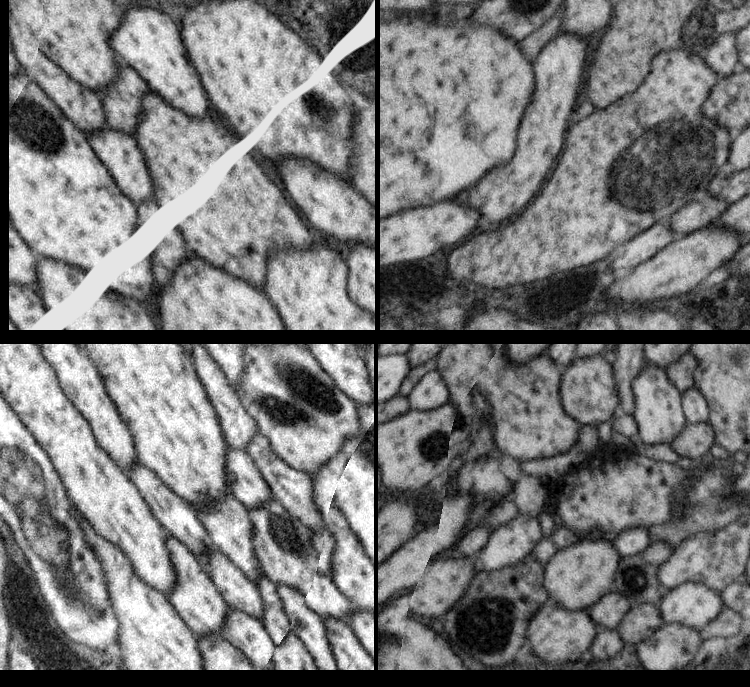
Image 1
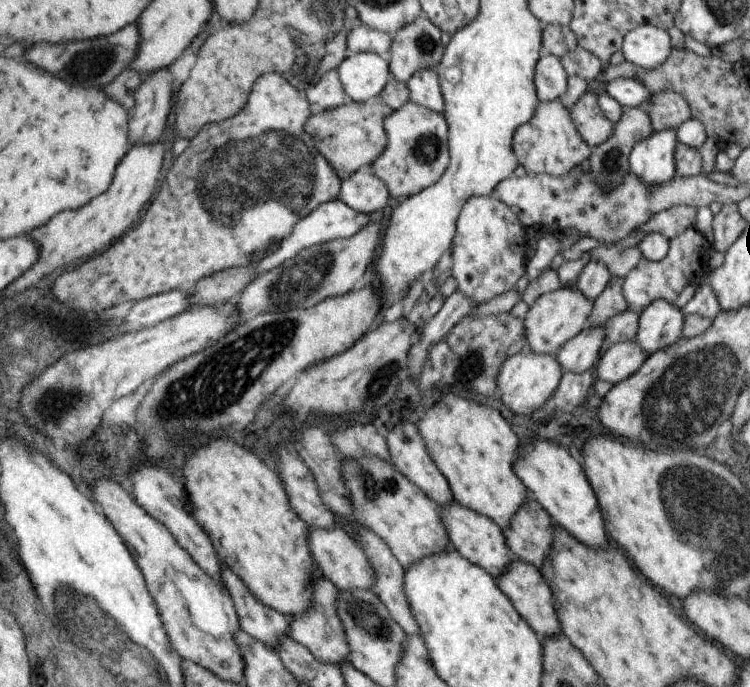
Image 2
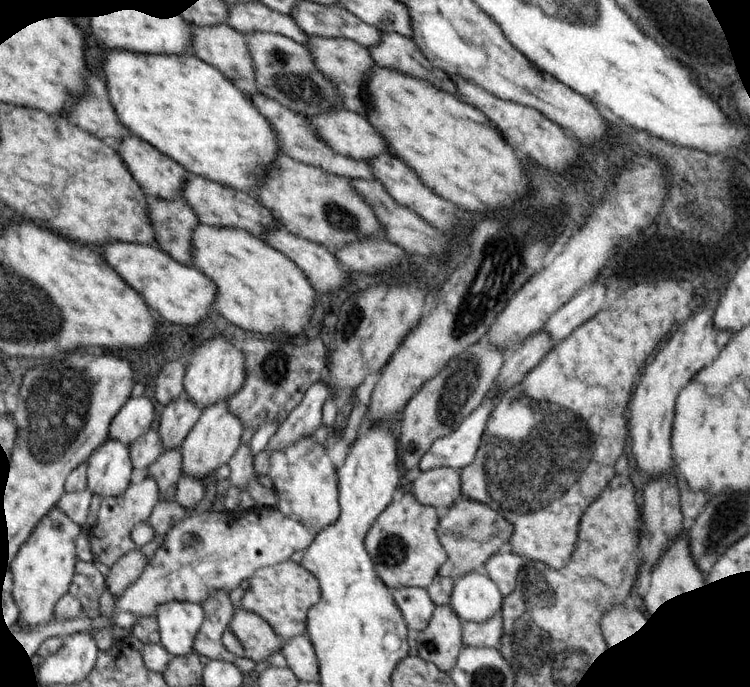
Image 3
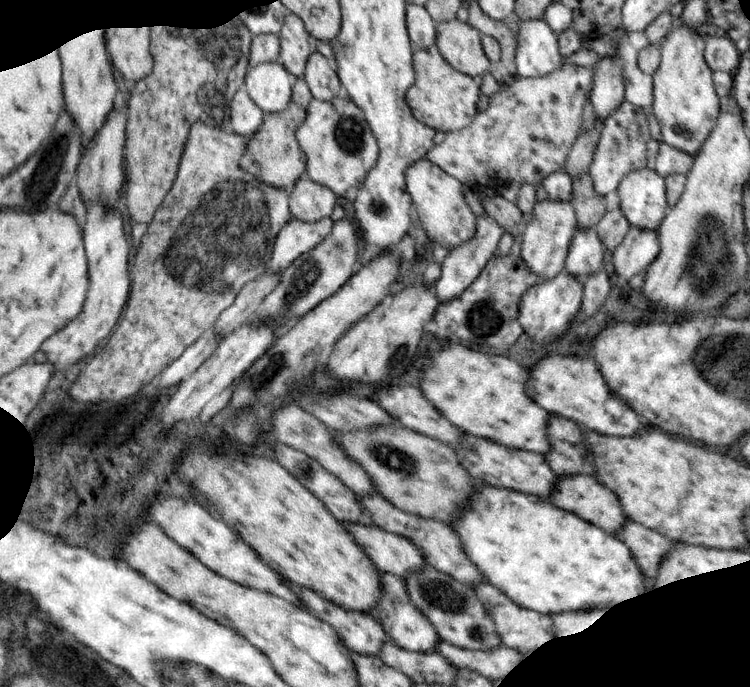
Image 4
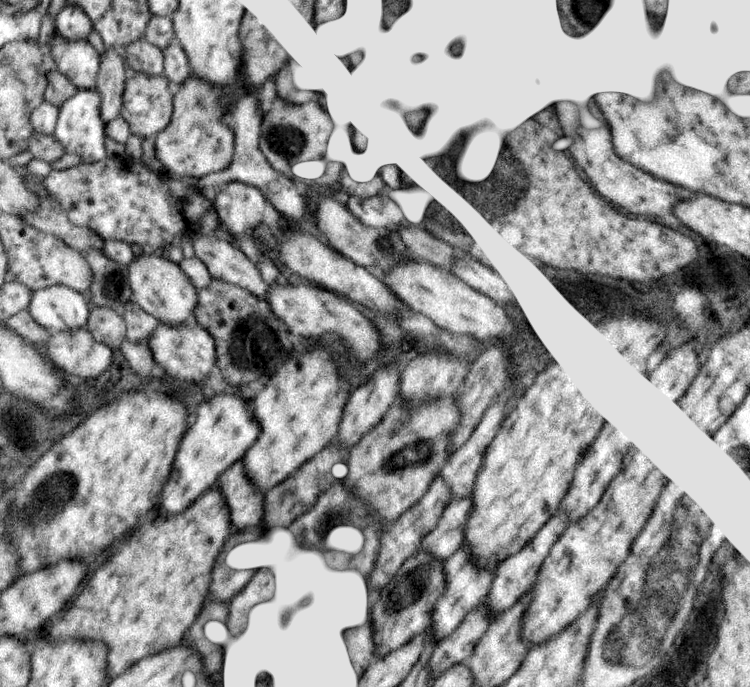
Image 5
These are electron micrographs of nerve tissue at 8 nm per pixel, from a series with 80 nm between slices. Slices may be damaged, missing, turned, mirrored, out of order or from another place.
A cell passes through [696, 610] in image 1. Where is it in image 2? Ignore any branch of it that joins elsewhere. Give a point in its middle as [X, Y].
[660, 325]

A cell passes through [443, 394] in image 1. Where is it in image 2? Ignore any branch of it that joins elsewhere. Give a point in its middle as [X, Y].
[426, 89]

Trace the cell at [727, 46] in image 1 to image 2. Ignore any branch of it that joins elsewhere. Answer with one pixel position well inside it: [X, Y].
[330, 93]

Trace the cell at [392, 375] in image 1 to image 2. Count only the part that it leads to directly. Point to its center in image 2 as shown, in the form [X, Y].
[365, 75]

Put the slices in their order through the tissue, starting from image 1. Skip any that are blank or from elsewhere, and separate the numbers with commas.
1, 5, 4, 3, 2

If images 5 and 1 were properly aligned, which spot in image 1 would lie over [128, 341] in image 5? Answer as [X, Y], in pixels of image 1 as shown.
[612, 637]

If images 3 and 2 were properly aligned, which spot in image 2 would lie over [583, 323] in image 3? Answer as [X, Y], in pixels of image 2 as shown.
[173, 289]

